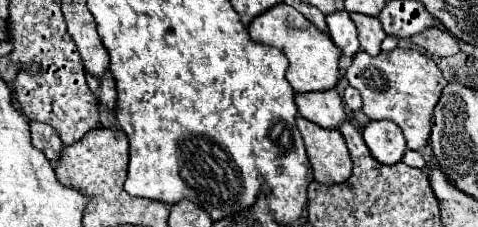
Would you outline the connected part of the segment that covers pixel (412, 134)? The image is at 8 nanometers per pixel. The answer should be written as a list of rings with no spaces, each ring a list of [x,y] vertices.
[[[405,48],[381,52],[379,56],[369,56],[361,50],[357,58],[353,58],[345,76],[349,84],[361,92],[361,110],[369,120],[395,122],[401,128],[409,150],[421,150],[429,142],[433,108],[439,102],[443,88],[447,86],[445,76],[431,58]]]

